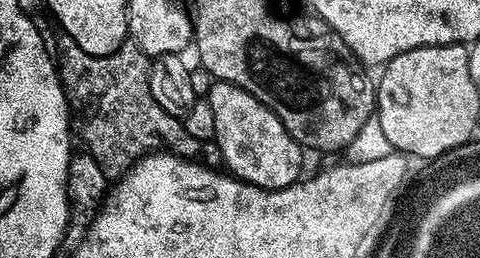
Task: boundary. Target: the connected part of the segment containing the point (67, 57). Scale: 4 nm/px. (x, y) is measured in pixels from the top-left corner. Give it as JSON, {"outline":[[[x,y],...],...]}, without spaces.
{"outline":[[[62,35],[60,39],[59,75],[76,131],[81,131],[81,140],[86,144],[82,145],[97,159],[108,180],[120,180],[142,156],[158,150],[186,158],[200,157],[210,166],[221,164],[216,143],[191,138],[184,123],[157,104],[149,85],[151,60],[142,48],[127,42],[111,54],[92,56],[70,36]]]}

